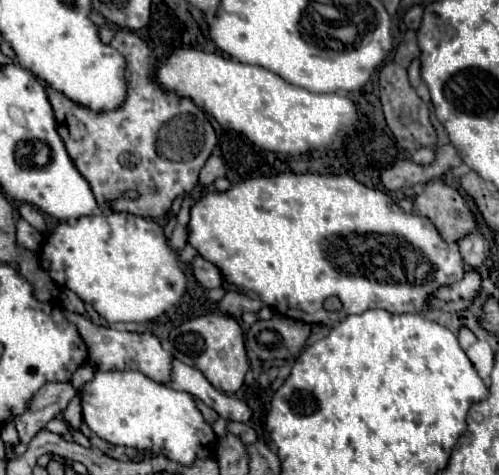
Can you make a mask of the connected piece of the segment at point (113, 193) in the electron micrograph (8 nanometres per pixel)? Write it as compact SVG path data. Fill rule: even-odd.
M116 31L114 39L110 41L110 47L114 47L126 61L126 99L120 107L108 109L108 111L94 111L90 107L78 105L72 99L68 99L64 93L50 87L44 79L36 77L36 81L46 89L50 105L54 109L54 117L58 123L58 135L62 137L68 155L72 157L76 169L84 175L84 179L90 183L94 197L98 201L98 207L104 213L110 211L128 211L140 217L164 217L170 211L172 201L190 191L198 183L198 173L212 153L216 145L216 135L206 119L206 115L188 99L178 99L172 93L162 91L148 73L154 67L154 57L148 49L148 45L134 35L132 31ZM128 189L136 189L140 197L136 201L122 201L122 193ZM112 199L116 205L114 209L106 207L106 201Z

